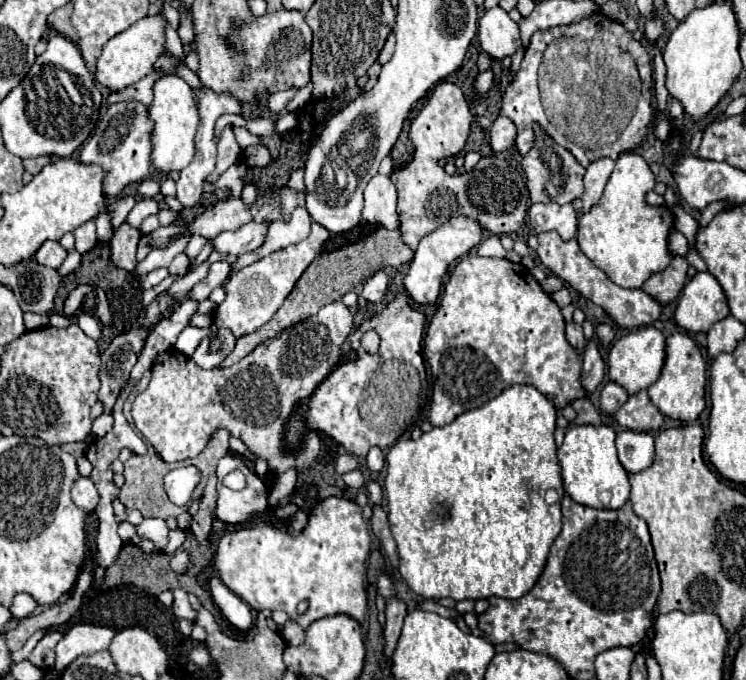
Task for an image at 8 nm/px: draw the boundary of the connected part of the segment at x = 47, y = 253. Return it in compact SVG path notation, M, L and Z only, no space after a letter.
M45 241L45 243L39 247L39 251L35 253L35 259L37 259L41 265L53 267L53 269L57 269L57 267L63 263L65 257L67 257L67 249L63 249L59 241Z

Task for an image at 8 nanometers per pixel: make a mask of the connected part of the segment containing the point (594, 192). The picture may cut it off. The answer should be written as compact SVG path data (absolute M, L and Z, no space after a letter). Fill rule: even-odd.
M601 157L597 161L593 161L587 171L585 171L585 193L583 193L583 211L589 211L591 205L595 205L599 201L599 197L603 195L603 187L607 185L607 179L613 171L613 159L609 157Z

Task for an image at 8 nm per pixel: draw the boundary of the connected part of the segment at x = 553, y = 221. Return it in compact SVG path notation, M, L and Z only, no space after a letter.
M533 203L529 223L537 233L557 231L563 239L573 239L577 233L577 213L571 203Z

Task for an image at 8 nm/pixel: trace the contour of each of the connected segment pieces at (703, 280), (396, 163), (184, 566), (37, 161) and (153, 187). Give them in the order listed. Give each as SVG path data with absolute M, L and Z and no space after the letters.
M697 273L687 281L679 305L675 309L675 321L693 333L707 333L707 329L729 315L725 291L711 273Z
M401 135L391 151L391 159L393 159L393 167L395 169L401 169L403 165L407 165L411 159L413 159L413 153L415 153L415 147L411 143L411 139L407 135Z
M186 552L176 554L170 562L171 568L179 573L183 574L188 570L189 558Z
M41 155L41 157L31 157L31 159L25 159L23 161L23 165L25 165L25 169L29 171L29 173L39 173L47 163L51 161L51 157L49 155Z
M149 175L139 187L137 187L137 193L139 195L145 195L145 197L153 197L159 193L159 183L153 179L153 175Z

